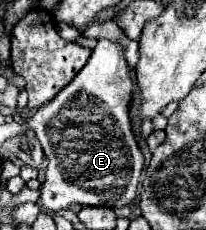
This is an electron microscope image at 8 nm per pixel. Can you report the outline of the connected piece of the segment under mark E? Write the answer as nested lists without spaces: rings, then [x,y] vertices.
[[[98,39],[92,57],[82,67],[82,71],[74,77],[58,97],[42,105],[28,121],[28,127],[36,133],[42,143],[44,155],[48,159],[48,167],[44,173],[44,183],[40,189],[40,203],[46,211],[60,211],[68,209],[68,205],[98,205],[98,207],[122,207],[132,203],[138,189],[138,179],[142,173],[144,157],[136,145],[130,117],[128,117],[128,103],[132,93],[132,81],[128,75],[128,65],[122,53],[122,47],[108,41]]]

